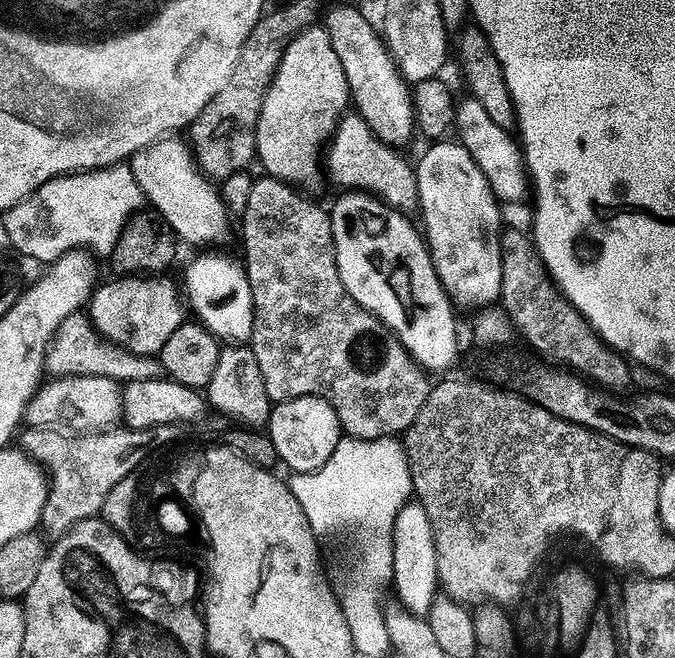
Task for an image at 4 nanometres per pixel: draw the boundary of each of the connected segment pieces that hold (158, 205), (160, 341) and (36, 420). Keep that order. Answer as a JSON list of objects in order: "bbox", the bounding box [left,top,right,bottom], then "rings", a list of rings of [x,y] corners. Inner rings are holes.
[{"bbox":[130,138,230,246],"rings":[[[165,138],[162,140],[155,140],[153,144],[146,146],[142,150],[138,150],[132,157],[130,157],[130,167],[132,173],[134,174],[134,182],[138,182],[141,197],[143,197],[143,199],[147,201],[147,203],[148,200],[150,203],[152,203],[149,205],[151,205],[154,211],[157,212],[169,226],[171,226],[173,232],[176,233],[177,237],[179,237],[179,239],[183,241],[183,243],[185,240],[185,242],[188,244],[208,244],[204,246],[212,246],[212,243],[214,243],[215,240],[220,240],[224,235],[227,234],[228,219],[230,219],[230,213],[224,206],[224,198],[220,195],[217,185],[213,183],[213,181],[209,180],[208,177],[200,171],[200,167],[196,165],[196,157],[193,156],[191,147],[189,147],[189,145],[185,143],[183,139],[180,139],[181,141],[176,139],[180,138]]]},{"bbox":[86,274,186,356],"rings":[[[137,274],[97,283],[86,305],[86,315],[97,333],[139,356],[156,356],[186,319],[186,300],[181,289],[164,274]]]},{"bbox":[23,376,124,434],"rings":[[[57,376],[37,388],[24,408],[23,423],[29,428],[55,428],[72,434],[102,432],[119,425],[123,411],[124,398],[117,381],[105,376]]]}]

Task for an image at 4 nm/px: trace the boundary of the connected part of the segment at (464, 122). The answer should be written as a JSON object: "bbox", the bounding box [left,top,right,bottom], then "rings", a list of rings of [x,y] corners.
{"bbox":[454,98,530,200],"rings":[[[464,98],[455,105],[454,136],[463,148],[470,150],[470,158],[474,158],[478,170],[486,174],[486,182],[497,200],[520,200],[529,195],[530,181],[517,137],[511,131],[495,125],[478,101]]]}

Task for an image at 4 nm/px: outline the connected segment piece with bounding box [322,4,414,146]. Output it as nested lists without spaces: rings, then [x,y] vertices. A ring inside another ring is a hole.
[[[336,4],[328,13],[323,13],[322,26],[330,34],[330,46],[346,70],[348,95],[355,111],[374,130],[383,144],[401,146],[414,136],[412,94],[404,75],[396,69],[392,55],[384,44],[383,35],[352,4]]]

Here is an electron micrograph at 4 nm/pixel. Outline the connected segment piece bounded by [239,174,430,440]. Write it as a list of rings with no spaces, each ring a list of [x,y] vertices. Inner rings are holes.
[[[260,174],[253,179],[250,195],[246,198],[246,210],[239,217],[240,236],[244,239],[244,256],[242,263],[244,273],[250,282],[252,295],[252,334],[250,347],[254,350],[254,358],[258,358],[258,366],[262,370],[262,382],[266,382],[266,394],[273,402],[298,398],[299,396],[317,396],[326,398],[330,406],[338,414],[338,422],[345,437],[353,440],[377,440],[383,436],[399,437],[414,422],[414,414],[422,410],[422,402],[426,402],[430,387],[430,376],[419,362],[402,346],[400,339],[378,319],[373,312],[367,312],[360,303],[346,290],[336,265],[336,247],[332,241],[332,218],[327,207],[307,200],[307,195],[301,194],[293,185],[286,184],[269,176]]]

